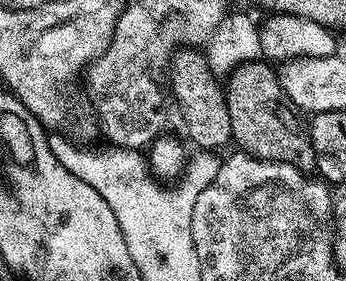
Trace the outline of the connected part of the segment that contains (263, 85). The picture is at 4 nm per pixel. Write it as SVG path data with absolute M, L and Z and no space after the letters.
M260 59L246 61L243 65L235 66L230 73L226 74L225 92L229 107L231 140L242 152L250 153L252 157L259 157L262 161L280 161L304 171L314 170L315 156L308 126L305 121L302 121L304 118L301 116L300 110L296 109L295 104L289 99L289 95L285 95L285 91L279 83L279 73L270 68L274 69L266 60Z

